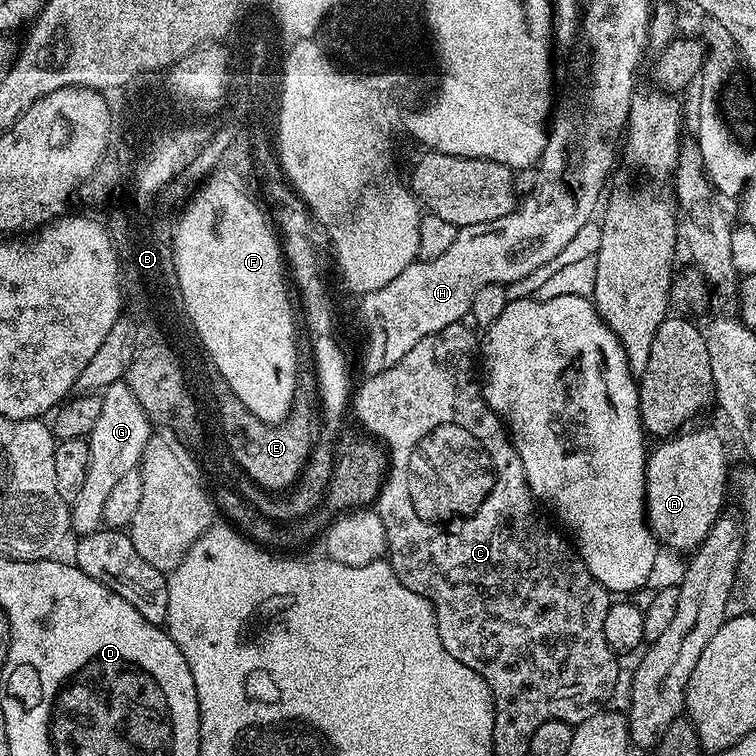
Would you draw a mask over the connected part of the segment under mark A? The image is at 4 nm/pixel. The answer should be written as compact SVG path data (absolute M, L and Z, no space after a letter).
M689 427L679 434L659 441L656 449L651 449L648 464L644 468L644 503L648 527L656 535L657 541L676 552L691 553L700 547L710 534L714 522L725 511L724 495L730 492L730 467L724 440L712 428Z

